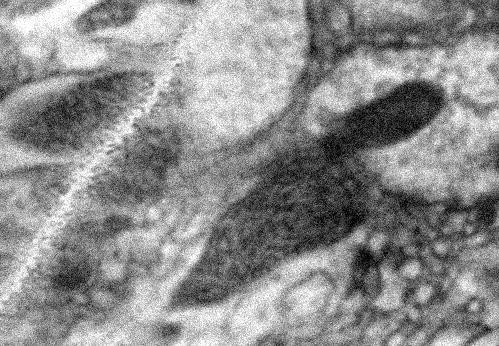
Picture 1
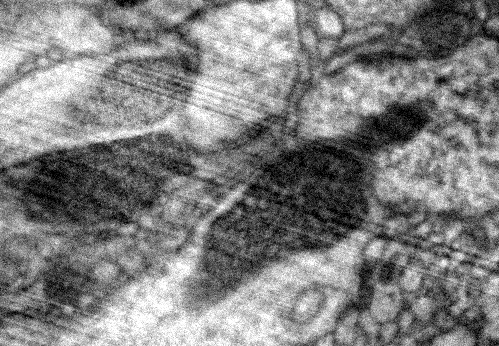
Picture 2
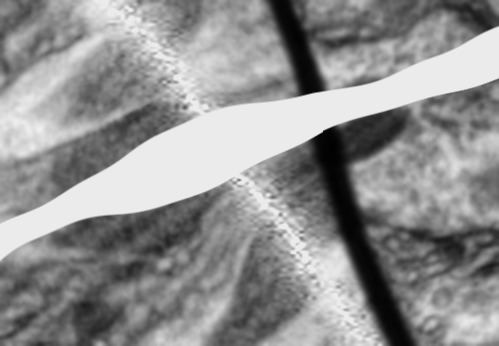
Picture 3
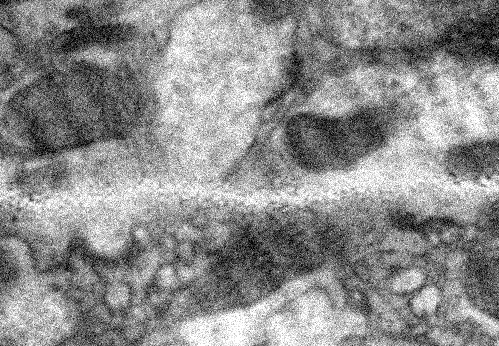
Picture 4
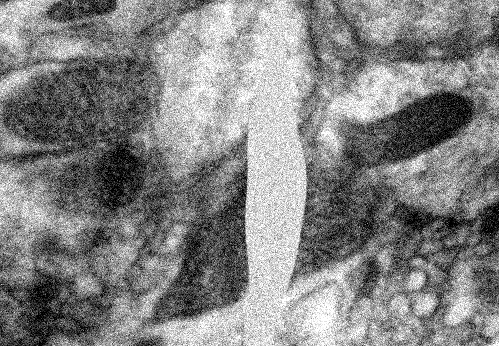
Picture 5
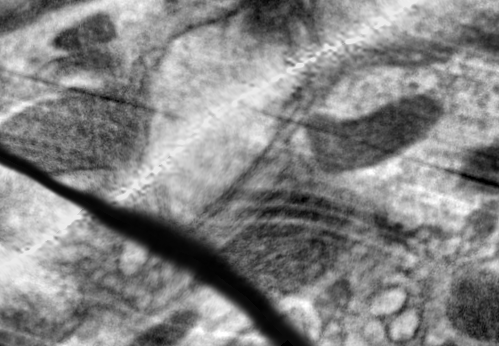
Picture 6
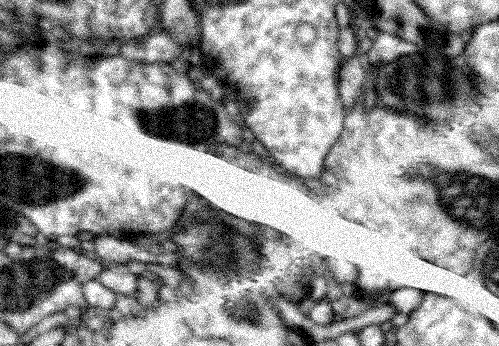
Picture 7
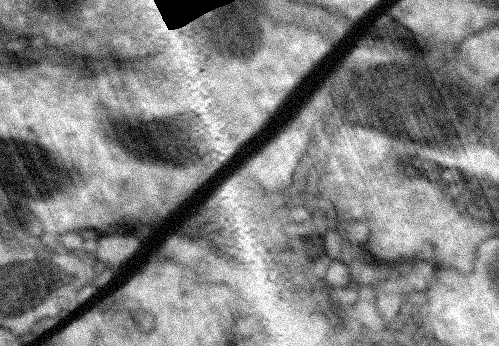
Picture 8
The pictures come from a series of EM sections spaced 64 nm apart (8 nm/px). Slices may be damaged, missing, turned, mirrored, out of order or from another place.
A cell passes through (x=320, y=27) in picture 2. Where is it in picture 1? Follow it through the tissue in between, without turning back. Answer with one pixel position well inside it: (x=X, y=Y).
(x=339, y=17)

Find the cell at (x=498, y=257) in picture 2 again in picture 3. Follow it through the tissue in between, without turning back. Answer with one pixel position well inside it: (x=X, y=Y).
(x=478, y=264)

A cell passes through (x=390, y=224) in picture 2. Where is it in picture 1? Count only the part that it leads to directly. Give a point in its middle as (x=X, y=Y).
(x=384, y=222)

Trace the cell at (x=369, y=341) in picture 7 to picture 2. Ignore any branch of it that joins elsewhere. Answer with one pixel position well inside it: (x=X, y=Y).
(x=107, y=270)

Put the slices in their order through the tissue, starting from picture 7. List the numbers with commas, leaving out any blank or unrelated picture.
7, 8, 4, 6, 5, 1, 3, 2

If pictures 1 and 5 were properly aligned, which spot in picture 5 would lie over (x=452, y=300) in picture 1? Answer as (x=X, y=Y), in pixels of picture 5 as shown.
(x=456, y=312)

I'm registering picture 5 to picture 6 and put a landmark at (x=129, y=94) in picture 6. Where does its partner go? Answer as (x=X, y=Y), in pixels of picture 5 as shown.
(x=135, y=68)

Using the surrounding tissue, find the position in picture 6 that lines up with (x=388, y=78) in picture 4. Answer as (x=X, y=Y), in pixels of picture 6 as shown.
(x=406, y=80)

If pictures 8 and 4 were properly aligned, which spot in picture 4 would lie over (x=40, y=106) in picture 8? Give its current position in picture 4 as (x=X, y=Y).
(x=450, y=106)

